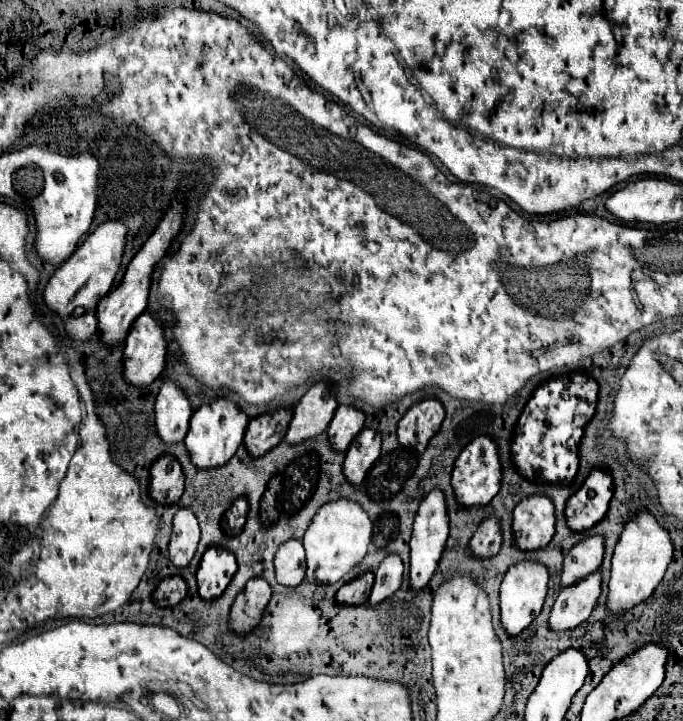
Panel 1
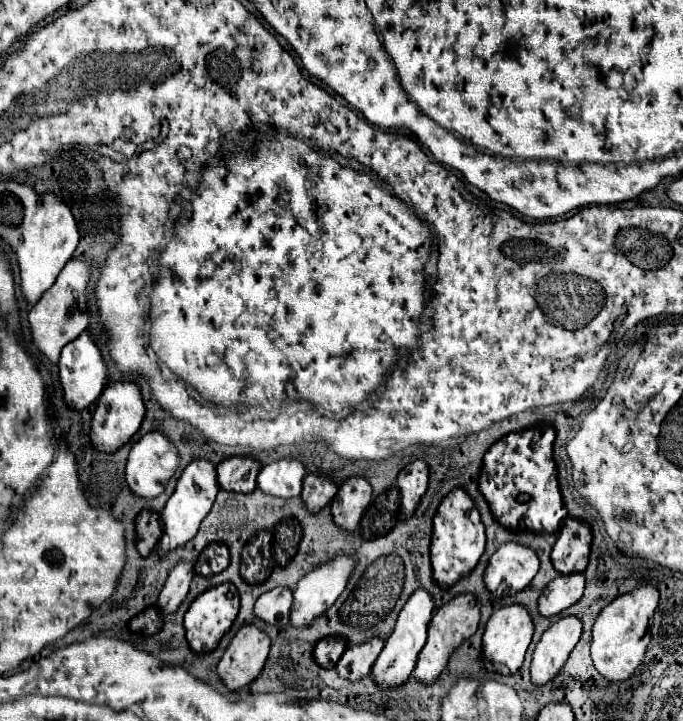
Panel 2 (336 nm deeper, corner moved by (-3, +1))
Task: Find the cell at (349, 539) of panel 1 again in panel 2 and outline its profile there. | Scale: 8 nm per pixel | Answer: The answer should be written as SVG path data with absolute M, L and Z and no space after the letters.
M342 555L334 563L316 567L310 575L302 577L294 591L294 603L290 609L290 625L306 627L320 617L344 591L348 577L354 571L354 559Z

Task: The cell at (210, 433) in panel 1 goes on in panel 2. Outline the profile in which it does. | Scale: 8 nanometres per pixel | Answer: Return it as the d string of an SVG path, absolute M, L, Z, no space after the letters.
M196 459L184 469L182 477L178 479L176 491L172 493L172 497L168 499L166 507L160 513L162 537L160 537L160 541L158 541L156 549L154 549L160 557L168 555L170 551L174 551L178 547L184 547L190 539L196 537L202 519L210 513L212 503L214 503L214 499L218 495L218 481L214 479L214 471L216 471L216 467L210 461L204 461L204 459Z

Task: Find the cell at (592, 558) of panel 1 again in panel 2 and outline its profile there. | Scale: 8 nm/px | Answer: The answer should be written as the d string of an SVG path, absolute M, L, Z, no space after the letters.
M558 575L554 581L550 581L540 599L538 599L538 613L542 617L554 617L574 605L584 591L584 575Z

